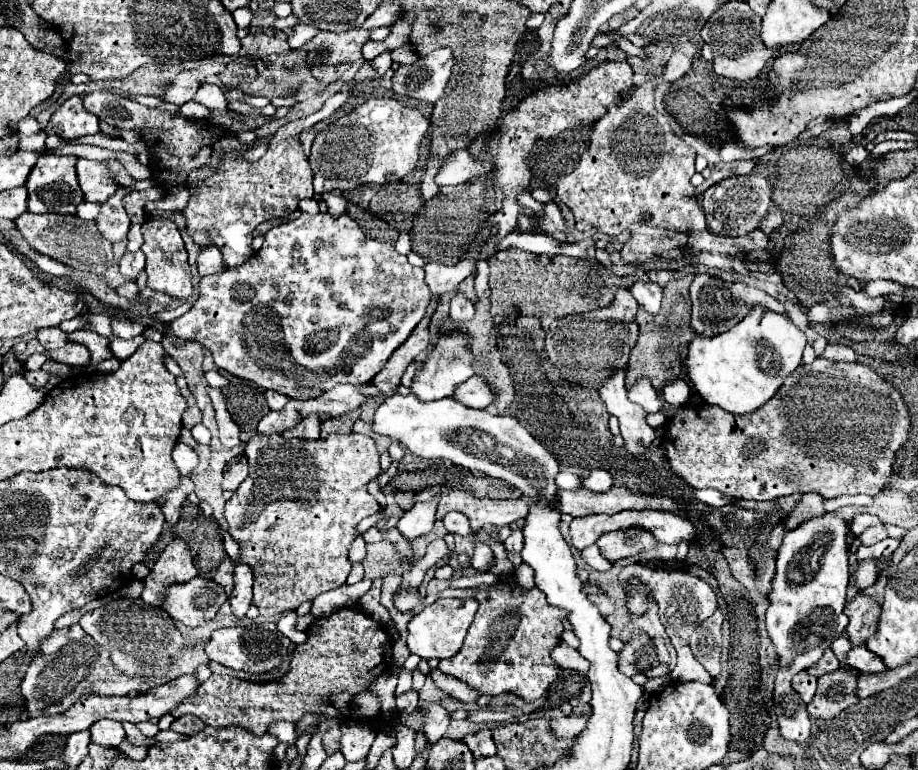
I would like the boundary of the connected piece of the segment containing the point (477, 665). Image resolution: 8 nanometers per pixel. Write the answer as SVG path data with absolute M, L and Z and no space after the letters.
M513 574L499 576L497 584L473 594L473 598L479 602L479 610L469 626L465 644L453 658L441 660L439 670L469 684L479 696L511 692L523 702L535 702L561 674L561 666L551 658L551 650L563 642L563 620L569 614L553 608L537 586L531 590L521 588Z

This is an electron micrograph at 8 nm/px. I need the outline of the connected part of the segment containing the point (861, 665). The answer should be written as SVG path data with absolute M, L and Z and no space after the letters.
M853 646L847 652L845 664L859 672L883 672L885 670L883 660L877 654L873 654L871 650L867 650L865 646Z

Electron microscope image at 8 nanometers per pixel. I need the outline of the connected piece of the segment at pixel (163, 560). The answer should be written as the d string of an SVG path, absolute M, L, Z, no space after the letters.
M173 540L155 562L151 574L143 580L145 590L141 594L141 600L149 606L161 608L167 586L189 582L189 578L195 578L195 576L197 576L197 570L185 542Z

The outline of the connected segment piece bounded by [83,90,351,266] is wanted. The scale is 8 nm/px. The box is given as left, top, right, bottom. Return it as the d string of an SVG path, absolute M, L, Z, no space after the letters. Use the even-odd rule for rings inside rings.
M95 90L83 98L85 110L95 114L99 120L107 122L109 126L123 128L123 130L137 130L141 136L159 134L159 138L151 144L151 158L149 168L153 172L155 184L165 192L171 194L175 188L187 188L189 190L189 202L183 210L183 216L187 220L185 228L189 234L203 234L199 238L201 248L217 246L223 254L223 260L227 266L241 266L245 260L251 258L251 232L265 220L273 218L285 218L291 212L297 210L299 200L313 198L313 172L307 164L307 156L301 148L299 134L305 128L311 128L313 124L325 120L335 110L339 110L345 100L351 96L349 90L333 94L325 106L301 120L283 124L273 140L269 142L269 148L263 158L257 162L247 162L243 158L247 144L235 138L229 130L223 130L219 126L197 126L189 118L185 118L175 104L165 103L159 108L147 108L141 104L135 104L127 100L125 96ZM211 166L215 172L199 182L191 182L189 174L193 170Z

